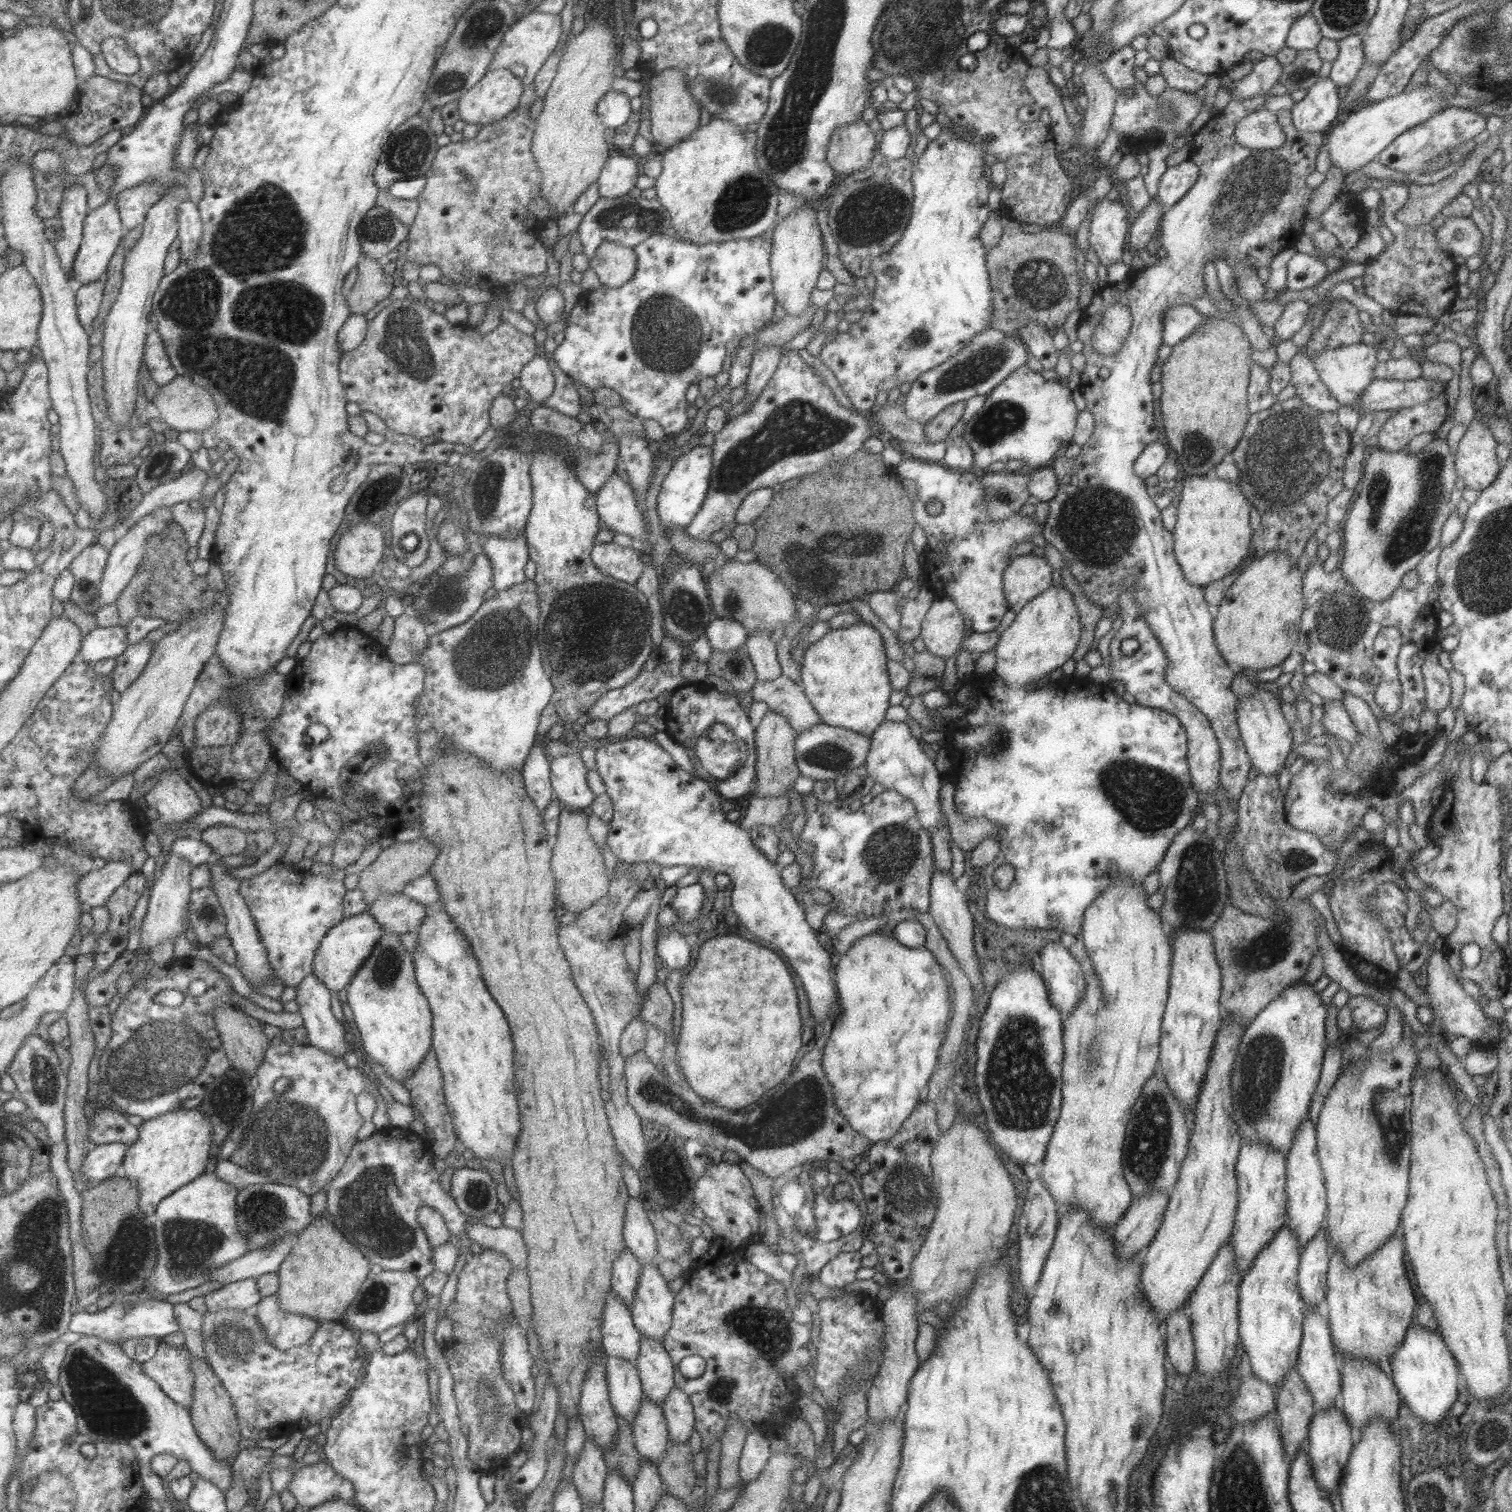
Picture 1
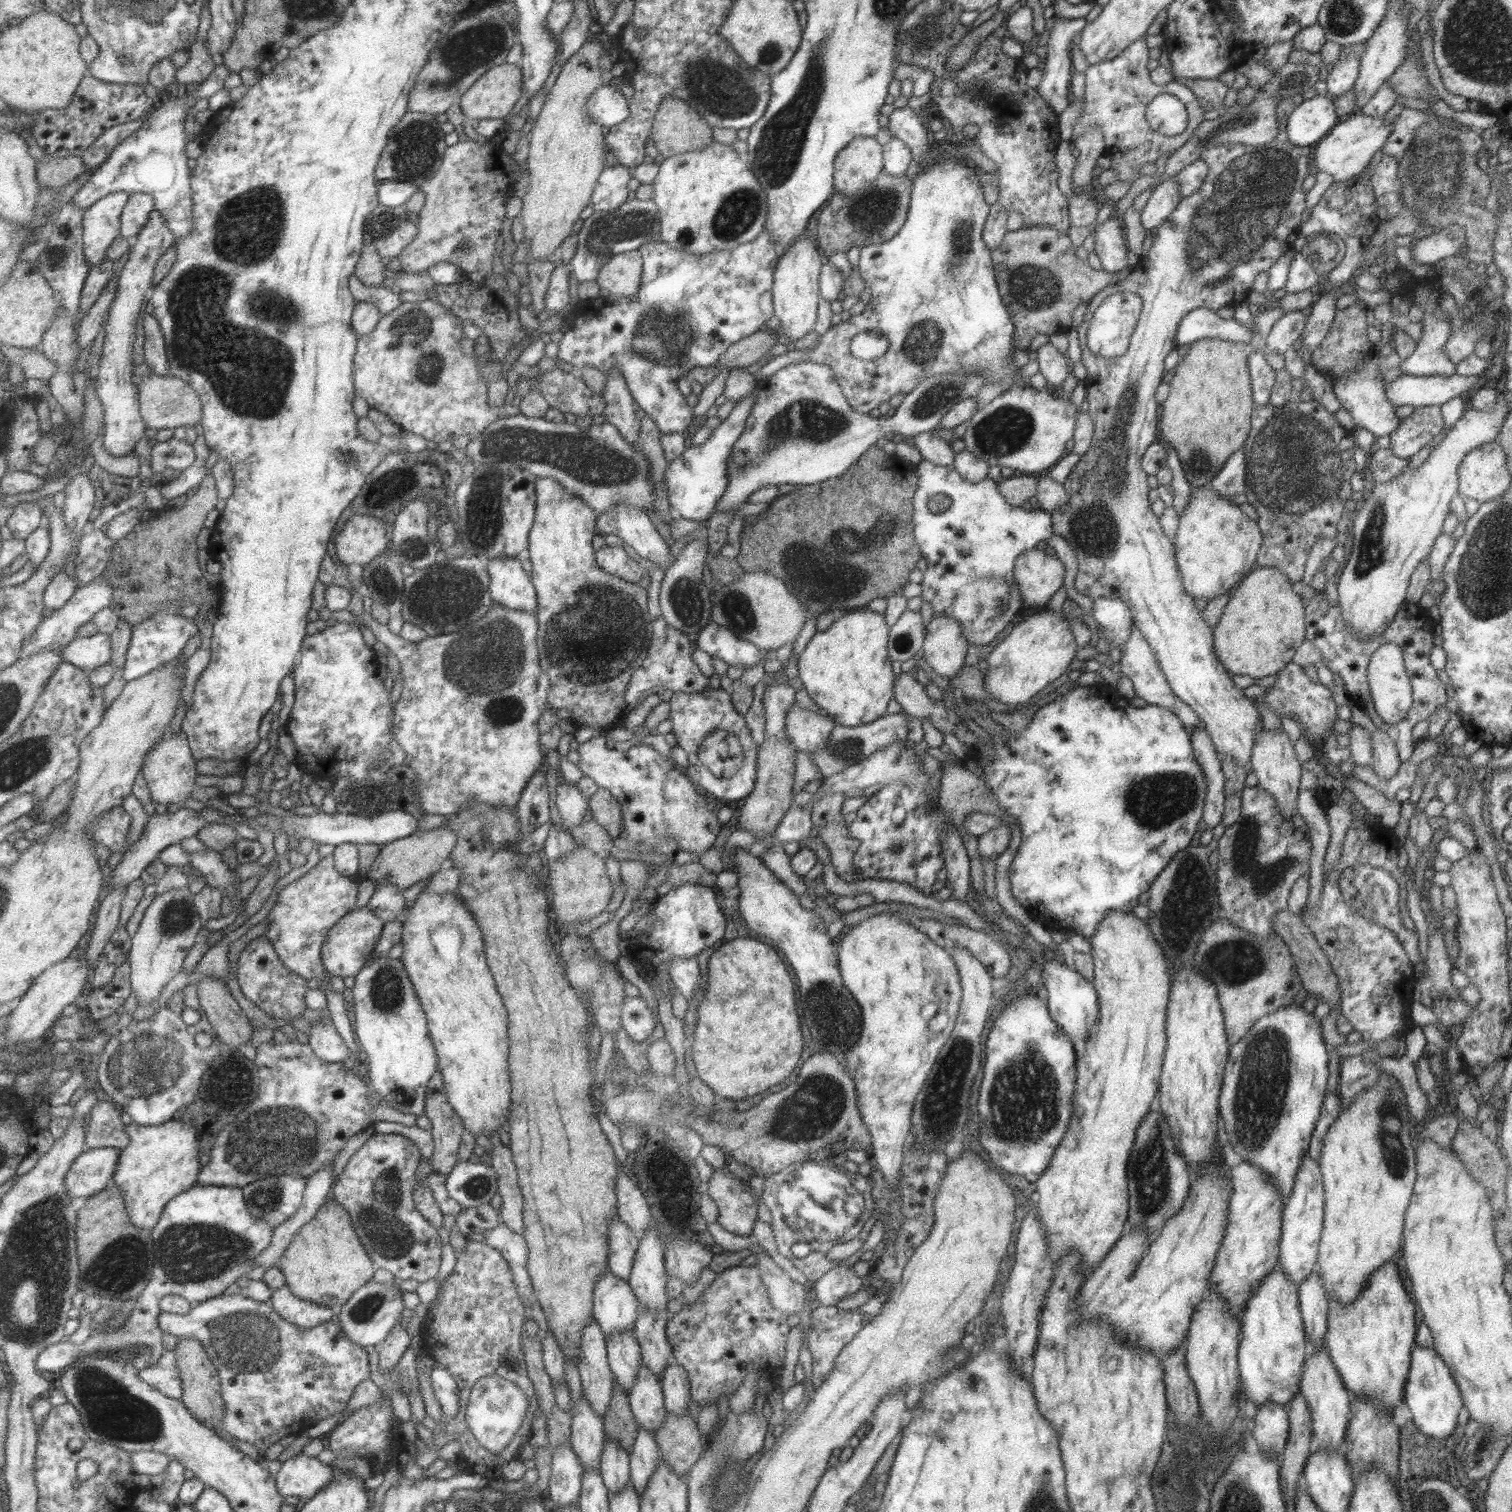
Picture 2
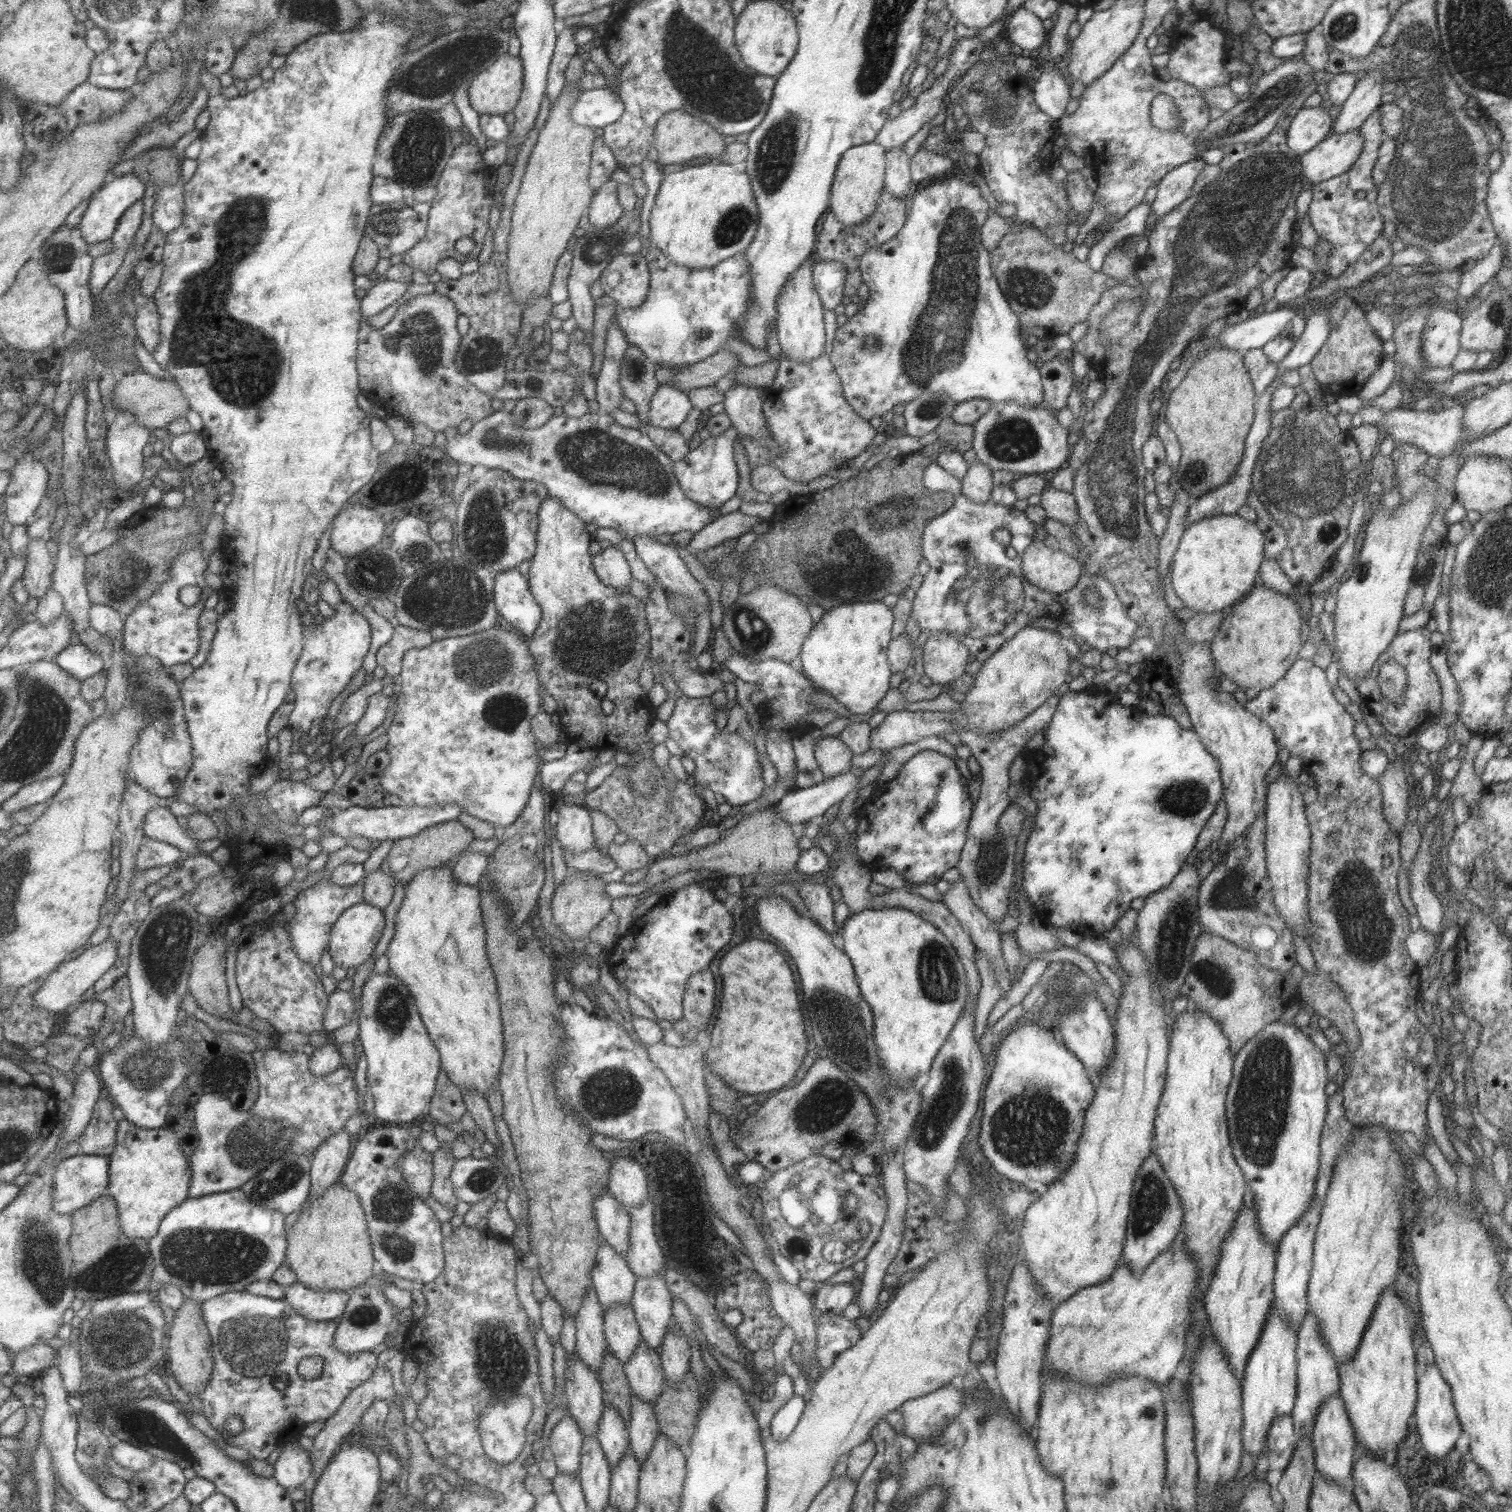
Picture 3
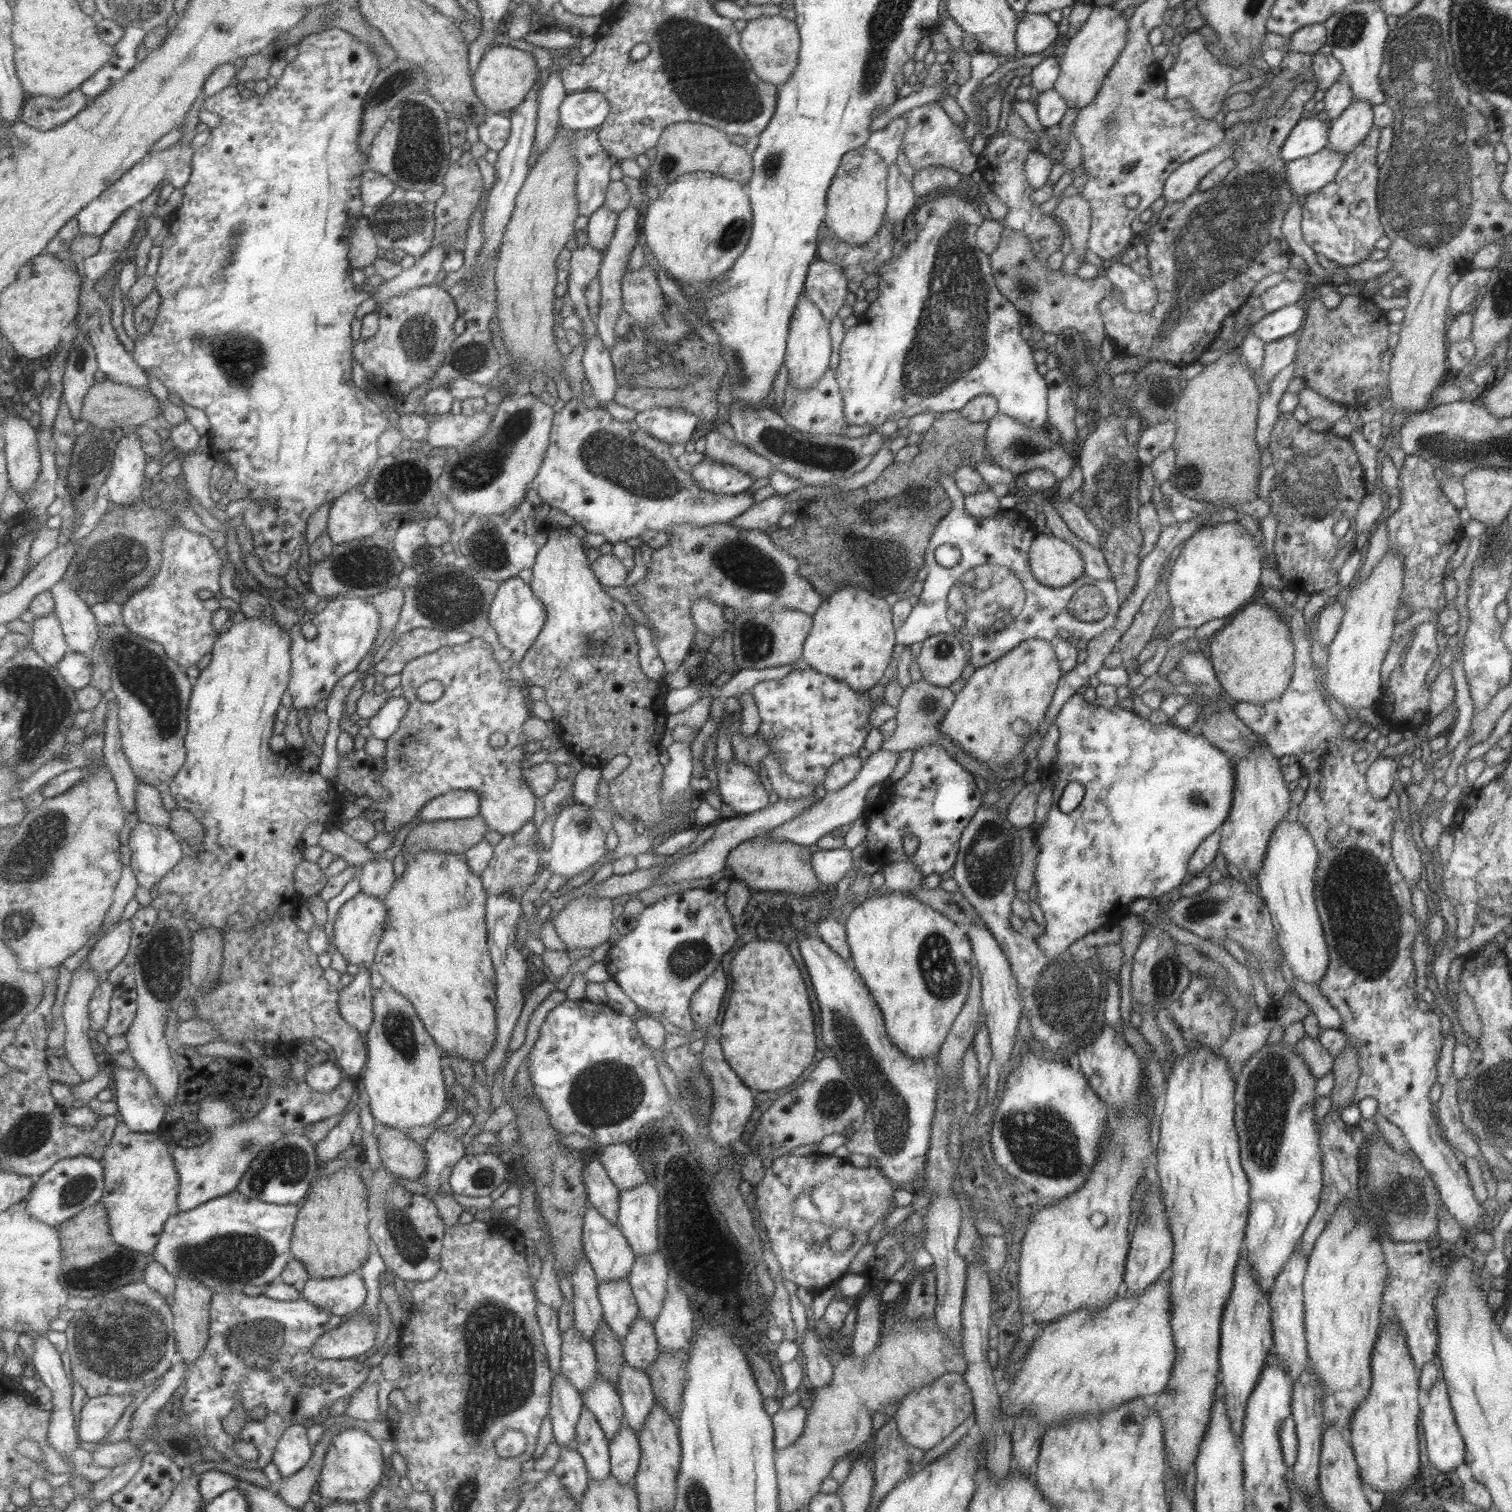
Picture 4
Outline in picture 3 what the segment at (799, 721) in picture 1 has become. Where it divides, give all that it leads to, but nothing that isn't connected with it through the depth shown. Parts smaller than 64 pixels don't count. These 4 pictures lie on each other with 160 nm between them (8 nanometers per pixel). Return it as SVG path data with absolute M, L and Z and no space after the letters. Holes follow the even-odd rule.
M815 734L813 754L816 764L823 773L823 778L841 776L849 772L850 758L853 755L838 737Z

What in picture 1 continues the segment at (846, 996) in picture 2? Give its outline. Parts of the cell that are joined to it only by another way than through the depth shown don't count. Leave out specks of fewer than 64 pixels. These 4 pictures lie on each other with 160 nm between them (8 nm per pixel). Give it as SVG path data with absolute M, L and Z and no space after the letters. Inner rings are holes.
M636 734L631 738L620 738L605 742L595 751L595 772L599 774L606 794L612 802L612 818L608 820L606 844L619 861L626 863L655 863L662 867L685 866L710 868L715 873L726 874L734 884L730 894L730 903L739 922L749 932L753 932L763 942L773 944L773 950L779 950L789 966L797 972L803 988L807 992L809 1008L817 1024L829 1026L839 1014L837 993L831 970L830 954L815 939L817 934L809 927L803 914L799 896L791 894L782 882L780 868L770 861L751 842L748 831L743 830L725 817L726 803L708 783L707 777L693 775L683 770L670 757L670 754L651 736Z

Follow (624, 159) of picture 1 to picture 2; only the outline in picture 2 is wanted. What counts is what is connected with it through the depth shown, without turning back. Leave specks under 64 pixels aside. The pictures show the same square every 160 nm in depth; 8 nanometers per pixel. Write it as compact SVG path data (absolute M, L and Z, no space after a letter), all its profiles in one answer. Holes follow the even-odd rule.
M613 161L607 163L590 199L591 208L597 212L613 212L627 199L627 183L631 180L631 170Z

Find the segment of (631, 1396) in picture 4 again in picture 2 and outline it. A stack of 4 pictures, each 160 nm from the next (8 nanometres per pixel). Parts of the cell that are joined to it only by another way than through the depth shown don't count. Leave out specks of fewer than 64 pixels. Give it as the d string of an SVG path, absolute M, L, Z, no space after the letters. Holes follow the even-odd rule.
M638 1426L638 1433L629 1454L630 1485L635 1489L637 1496L645 1490L651 1474L656 1471L657 1465L663 1460L654 1439L653 1432L643 1430Z

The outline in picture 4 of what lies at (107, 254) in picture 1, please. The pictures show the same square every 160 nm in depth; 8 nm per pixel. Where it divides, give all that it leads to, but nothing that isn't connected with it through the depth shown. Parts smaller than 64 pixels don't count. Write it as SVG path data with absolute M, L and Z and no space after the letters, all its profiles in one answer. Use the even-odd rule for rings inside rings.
M177 142L164 151L147 156L77 216L80 233L102 238L126 211L138 207L141 202L151 197L158 187L165 185L165 182L175 190L184 188L193 174L193 156L195 156L193 151L190 142L184 144Z

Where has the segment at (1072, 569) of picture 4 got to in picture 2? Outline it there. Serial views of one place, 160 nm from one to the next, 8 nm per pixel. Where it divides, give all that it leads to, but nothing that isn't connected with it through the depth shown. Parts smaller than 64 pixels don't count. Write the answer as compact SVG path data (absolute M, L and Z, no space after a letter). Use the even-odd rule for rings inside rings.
M1033 548L1022 552L1014 562L1012 570L1013 582L1020 594L1020 600L1022 600L1022 608L1028 613L1031 608L1039 609L1047 603L1047 600L1051 598L1051 595L1063 584L1063 563L1059 559L1047 556L1043 550Z

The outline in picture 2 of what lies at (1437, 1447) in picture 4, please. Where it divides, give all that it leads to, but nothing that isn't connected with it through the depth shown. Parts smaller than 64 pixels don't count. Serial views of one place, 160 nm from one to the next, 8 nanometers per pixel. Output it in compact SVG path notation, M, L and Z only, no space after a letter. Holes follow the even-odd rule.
M1414 1342L1411 1346L1409 1372L1403 1387L1402 1398L1408 1406L1413 1424L1427 1436L1449 1436L1457 1424L1462 1398L1449 1367L1439 1358L1435 1349Z

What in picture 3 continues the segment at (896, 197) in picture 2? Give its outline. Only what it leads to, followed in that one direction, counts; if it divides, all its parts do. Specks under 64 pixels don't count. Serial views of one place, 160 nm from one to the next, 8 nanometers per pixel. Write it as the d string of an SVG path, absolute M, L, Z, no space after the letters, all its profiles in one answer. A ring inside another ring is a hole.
M881 192L877 202L877 208L873 214L869 214L861 224L857 226L843 226L841 222L835 220L831 212L825 214L825 220L821 222L821 230L817 234L817 244L815 244L814 258L821 261L839 261L847 266L847 280L845 280L845 290L843 294L846 297L857 295L857 288L862 283L861 275L859 276L859 267L857 268L857 258L869 250L870 247L877 248L885 244L887 240L893 239L893 236L900 232L905 223L905 202L901 198L891 196L889 192Z

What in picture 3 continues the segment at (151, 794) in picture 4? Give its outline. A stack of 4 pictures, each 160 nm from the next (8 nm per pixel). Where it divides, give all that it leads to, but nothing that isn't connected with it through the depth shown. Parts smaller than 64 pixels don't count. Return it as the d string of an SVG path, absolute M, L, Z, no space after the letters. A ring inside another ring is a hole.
M158 806L149 812L144 825L146 836L180 848L188 856L202 854L199 839L179 824L179 818L167 806Z

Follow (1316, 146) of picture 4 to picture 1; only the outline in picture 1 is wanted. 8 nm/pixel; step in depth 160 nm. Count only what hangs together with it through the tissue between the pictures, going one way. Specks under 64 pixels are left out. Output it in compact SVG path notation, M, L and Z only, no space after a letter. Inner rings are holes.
M1318 77L1318 79L1306 90L1304 97L1293 104L1290 109L1292 126L1303 132L1323 133L1327 126L1331 126L1331 121L1335 118L1339 110L1339 96L1337 96L1338 86L1328 77Z

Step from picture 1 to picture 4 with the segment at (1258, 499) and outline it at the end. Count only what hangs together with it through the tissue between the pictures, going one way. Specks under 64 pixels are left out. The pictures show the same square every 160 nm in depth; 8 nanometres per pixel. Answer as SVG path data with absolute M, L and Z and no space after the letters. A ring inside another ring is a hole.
M1292 413L1278 415L1271 431L1268 449L1275 470L1267 500L1270 503L1270 512L1277 520L1273 551L1276 570L1284 581L1284 588L1296 595L1327 591L1338 582L1337 571L1329 570L1329 563L1340 548L1355 540L1354 516L1365 496L1364 476L1357 453L1346 437L1341 438L1329 429L1313 431L1307 424L1295 420ZM1341 518L1348 520L1348 529L1343 536L1336 537L1333 535L1333 526Z

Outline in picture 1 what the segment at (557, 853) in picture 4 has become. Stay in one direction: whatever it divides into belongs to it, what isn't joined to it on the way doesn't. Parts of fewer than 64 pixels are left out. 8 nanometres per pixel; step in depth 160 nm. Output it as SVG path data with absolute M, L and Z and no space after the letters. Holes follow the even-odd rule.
M580 750L552 757L550 784L555 797L563 808L588 811L594 795L586 784L587 768L583 765Z

